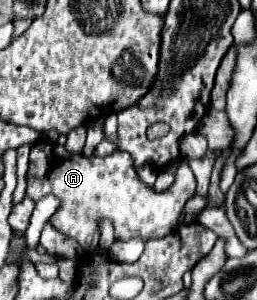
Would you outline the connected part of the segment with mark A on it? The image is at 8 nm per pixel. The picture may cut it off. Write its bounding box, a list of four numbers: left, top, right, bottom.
[26,139,196,251]

